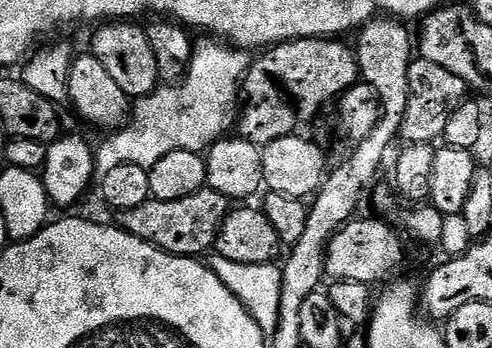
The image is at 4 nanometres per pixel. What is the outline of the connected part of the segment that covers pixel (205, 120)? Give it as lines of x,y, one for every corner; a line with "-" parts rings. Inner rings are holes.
202,39
194,46
194,57
190,61
190,70
180,83
166,83
149,93
146,97
137,98
132,105
132,116
128,124
109,134
110,137
96,149
98,159
98,173
103,174
120,167
120,163
136,163
149,168
164,155
172,155
172,151
199,151
209,150
215,141
225,138
231,132
236,121
236,102
240,97
242,78
246,76
252,60
249,52
235,47
229,43
223,43
218,39

